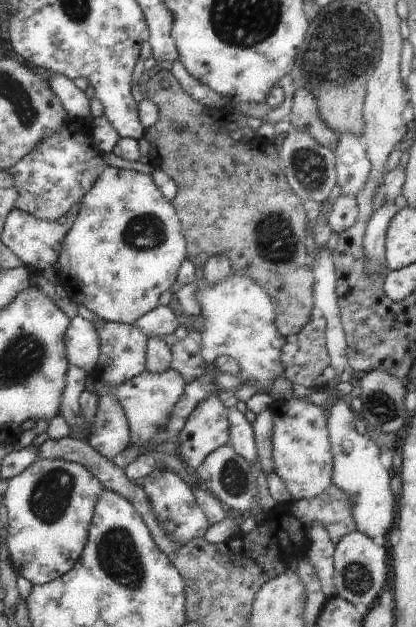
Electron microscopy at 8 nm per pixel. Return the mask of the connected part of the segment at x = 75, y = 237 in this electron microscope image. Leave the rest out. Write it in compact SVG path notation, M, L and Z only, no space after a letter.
M109 166L101 173L101 176L96 180L91 190L82 198L81 206L77 216L75 216L73 225L63 237L62 249L60 250L55 267L56 269L61 268L61 272L65 274L63 288L68 292L68 297L73 302L83 304L83 306L86 306L91 312L94 312L100 319L133 325L138 318L141 318L144 314L159 306L159 296L163 292L170 290L171 286L176 282L178 270L186 259L186 256L186 242L182 235L182 224L177 211L172 201L167 199L159 191L151 175Z

